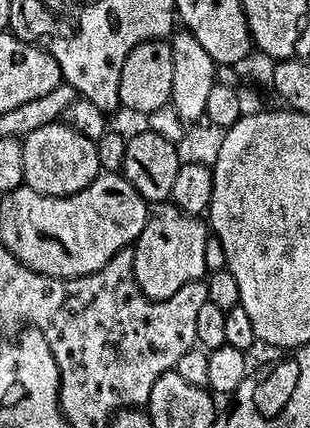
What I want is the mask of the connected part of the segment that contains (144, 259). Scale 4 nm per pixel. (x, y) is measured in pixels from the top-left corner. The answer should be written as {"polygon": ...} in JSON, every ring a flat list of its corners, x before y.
{"polygon":[[174,204,156,205,133,243,133,272,141,292,153,300,165,300,181,292,185,284,200,281,208,273,205,264,208,233,208,223,202,217,186,214]]}

